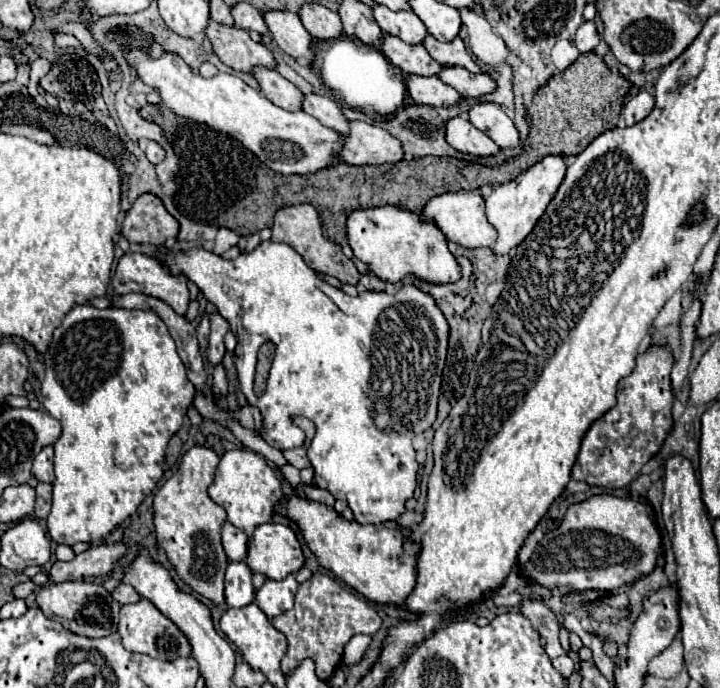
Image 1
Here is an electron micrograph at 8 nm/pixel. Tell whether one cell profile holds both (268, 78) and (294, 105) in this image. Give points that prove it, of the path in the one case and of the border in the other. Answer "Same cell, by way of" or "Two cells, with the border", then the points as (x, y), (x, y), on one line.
Same cell, by way of (272, 89)

